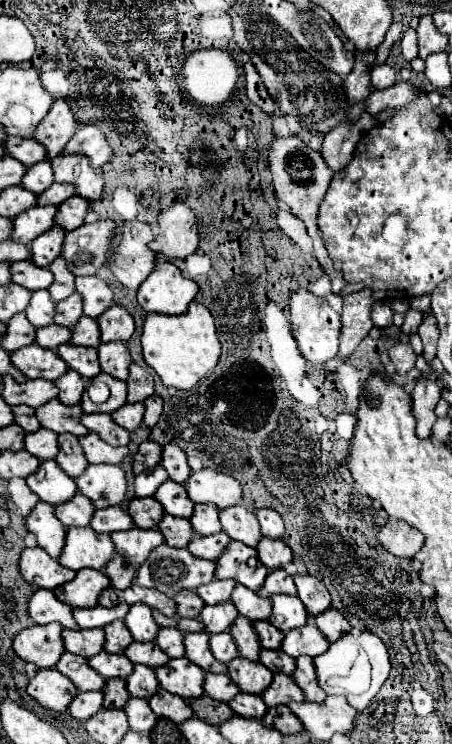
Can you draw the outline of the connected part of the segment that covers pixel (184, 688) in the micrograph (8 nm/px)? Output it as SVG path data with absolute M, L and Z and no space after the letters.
M187 657L171 659L167 665L155 669L157 679L161 687L173 695L179 695L183 699L203 697L205 689L205 671L199 665L193 665L187 661Z

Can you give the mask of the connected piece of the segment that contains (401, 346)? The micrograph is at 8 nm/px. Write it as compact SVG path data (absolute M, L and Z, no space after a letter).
M395 343L389 349L389 357L395 363L397 373L411 371L415 367L415 361L417 361L417 353L413 351L413 347L409 343Z

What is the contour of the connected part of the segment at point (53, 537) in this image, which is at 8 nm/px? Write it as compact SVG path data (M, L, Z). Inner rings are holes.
M39 501L27 517L27 529L37 535L39 547L43 547L51 557L61 557L61 549L65 547L65 527L57 521L53 505Z

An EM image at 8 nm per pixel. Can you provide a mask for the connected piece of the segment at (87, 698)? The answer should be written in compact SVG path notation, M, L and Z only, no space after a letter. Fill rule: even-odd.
M89 691L89 693L79 693L71 705L69 705L69 713L79 719L79 721L87 721L89 717L93 717L95 713L99 713L103 707L103 693L99 691Z

